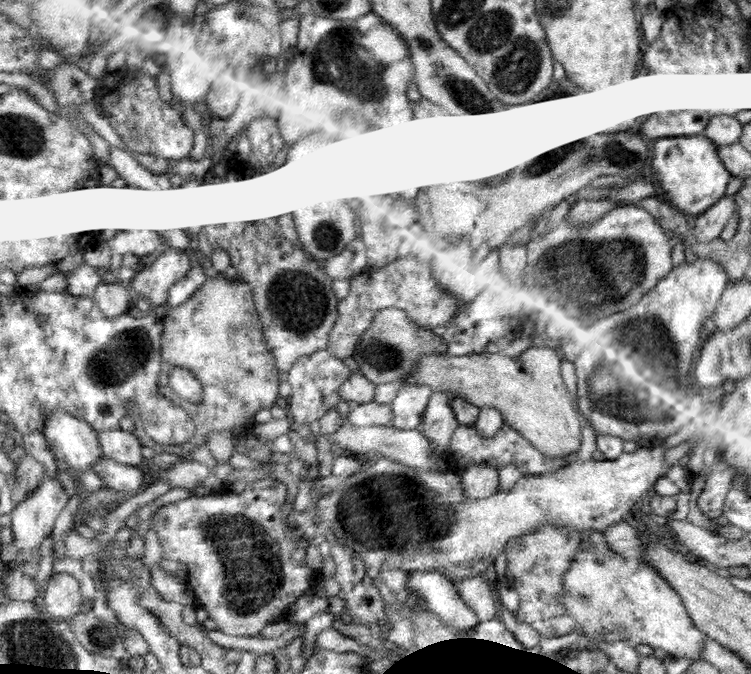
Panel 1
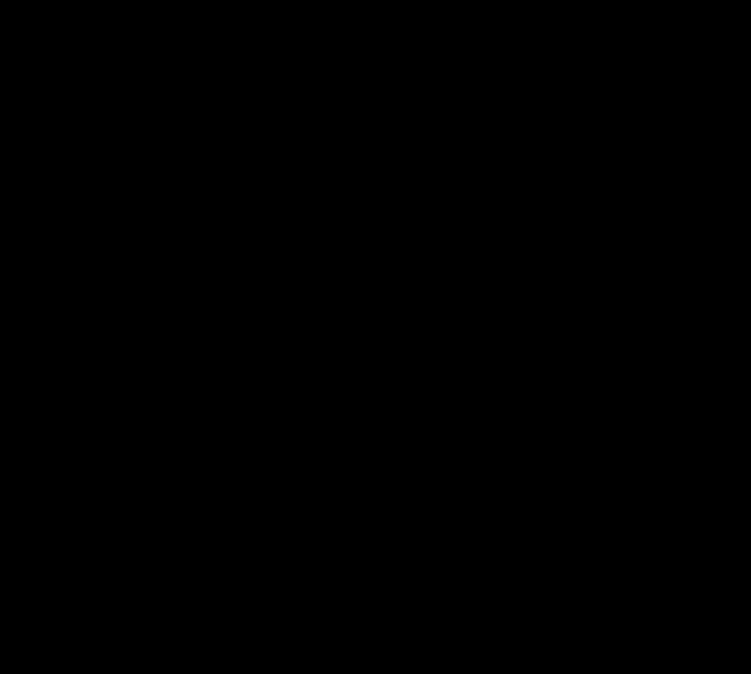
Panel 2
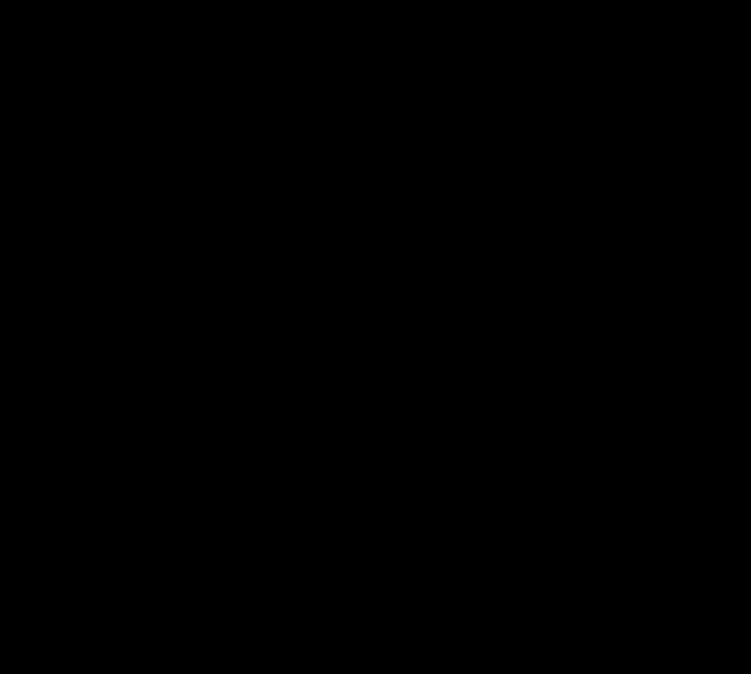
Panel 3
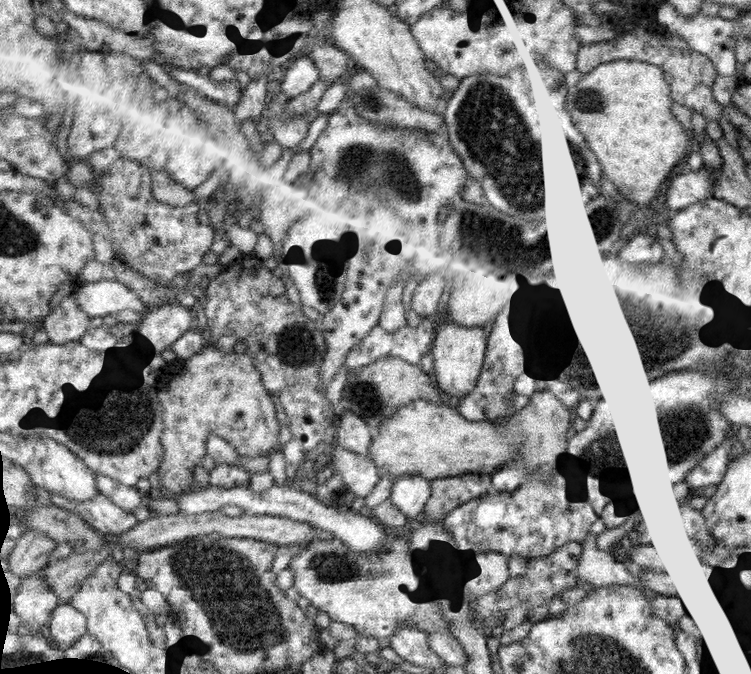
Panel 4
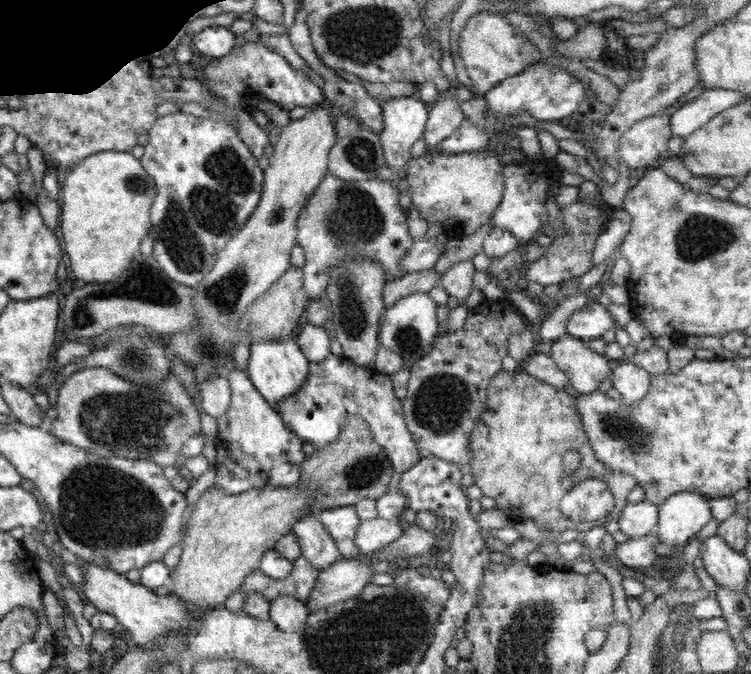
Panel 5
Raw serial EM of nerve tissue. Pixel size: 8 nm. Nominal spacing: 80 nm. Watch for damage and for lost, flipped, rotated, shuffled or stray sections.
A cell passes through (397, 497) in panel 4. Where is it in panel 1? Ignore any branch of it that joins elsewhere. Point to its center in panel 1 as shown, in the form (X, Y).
(410, 403)

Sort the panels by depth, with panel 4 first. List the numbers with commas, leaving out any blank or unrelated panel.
4, 1, 5

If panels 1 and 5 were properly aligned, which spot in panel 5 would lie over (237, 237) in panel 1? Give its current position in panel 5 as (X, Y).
(498, 332)

